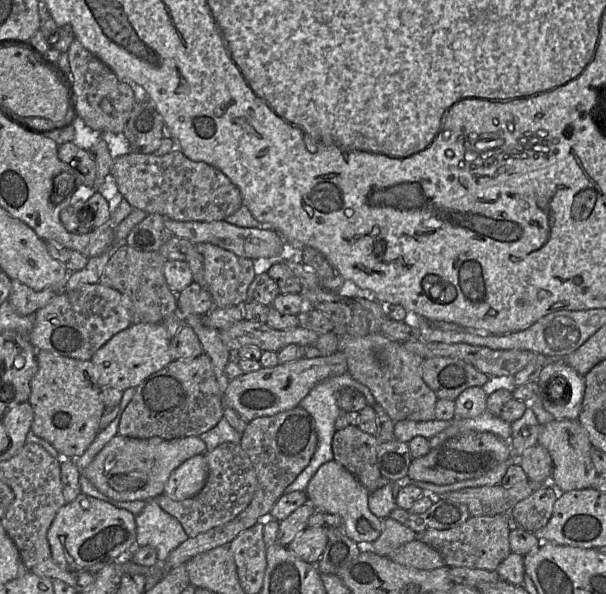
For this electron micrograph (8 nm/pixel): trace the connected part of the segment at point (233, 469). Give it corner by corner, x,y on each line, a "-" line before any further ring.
224,442
205,453
205,458
208,475
199,493
181,501
173,500
164,493
154,498
163,510
181,523
189,537
233,520
247,508
258,488
256,471
239,443

